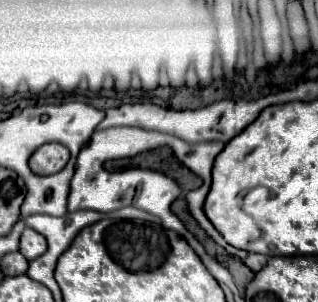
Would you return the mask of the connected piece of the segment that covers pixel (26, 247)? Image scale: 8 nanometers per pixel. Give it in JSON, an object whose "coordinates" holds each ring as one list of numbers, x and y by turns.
{"coordinates":[[25,228,23,234,21,234,19,252,21,252,27,260,35,260,35,258,39,258,45,250,47,250,47,242,45,242,45,238,43,238,39,232]]}

